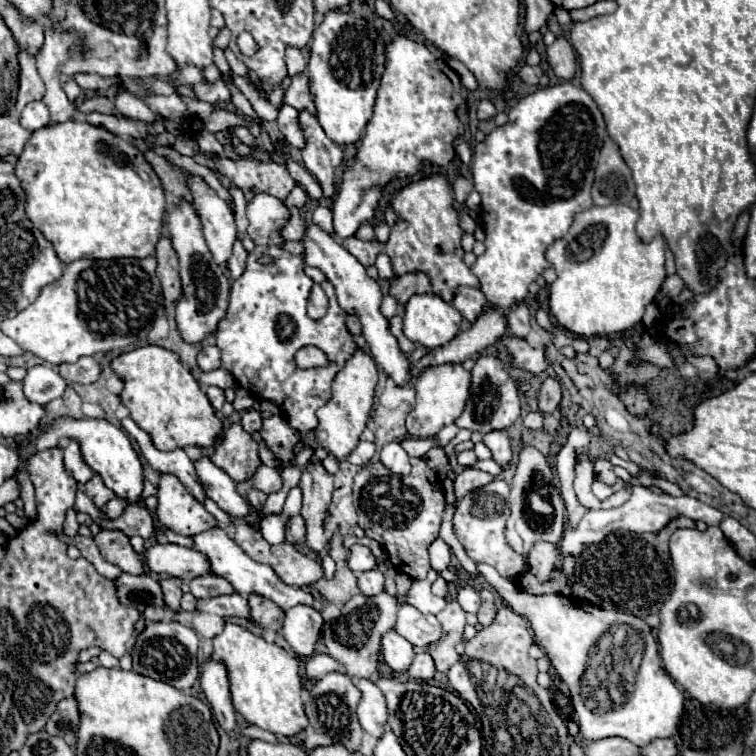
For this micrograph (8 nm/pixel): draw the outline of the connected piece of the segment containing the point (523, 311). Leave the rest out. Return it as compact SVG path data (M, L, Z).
M524 300L516 302L508 312L508 326L514 336L526 338L530 332L530 310Z

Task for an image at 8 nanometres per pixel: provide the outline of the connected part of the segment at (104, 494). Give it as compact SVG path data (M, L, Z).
M96 474L92 480L88 480L84 488L86 488L86 490L84 490L86 496L88 496L88 498L98 506L98 508L102 508L108 500L112 500L112 498L116 496L110 488L104 486L104 482L102 482L102 478L100 478L98 474Z

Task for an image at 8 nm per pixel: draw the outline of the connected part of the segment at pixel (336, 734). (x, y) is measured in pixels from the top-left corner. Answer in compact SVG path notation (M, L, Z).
M330 672L322 680L316 682L316 686L310 690L310 696L306 700L306 716L310 720L308 728L304 730L304 746L308 750L314 750L318 746L330 746L330 744L344 744L350 750L360 748L364 730L356 718L356 706L360 702L360 692L354 686L352 678L342 672Z

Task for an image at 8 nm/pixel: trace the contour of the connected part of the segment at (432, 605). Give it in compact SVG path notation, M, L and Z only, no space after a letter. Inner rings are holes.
M431 568L426 579L414 580L404 602L416 606L420 612L426 612L426 614L438 614L442 608L446 608L446 604L448 604L446 598L434 596L431 591L431 584L438 576L440 573Z

